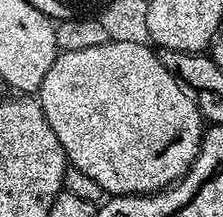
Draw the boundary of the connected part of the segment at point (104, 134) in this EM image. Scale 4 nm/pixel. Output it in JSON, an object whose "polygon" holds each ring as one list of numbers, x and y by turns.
{"polygon":[[109,40,86,51,60,53,46,71,38,100,71,168,86,171,108,195,158,193,179,181,194,163,206,128,195,96,160,62,160,53,148,43]]}

